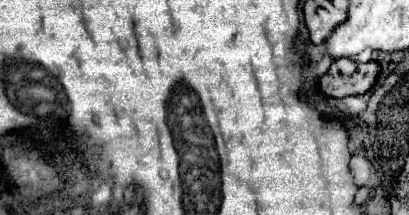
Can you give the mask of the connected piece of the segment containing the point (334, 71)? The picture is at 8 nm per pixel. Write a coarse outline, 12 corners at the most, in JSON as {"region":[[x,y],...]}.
{"region":[[335,59],[321,77],[325,95],[367,93],[379,63]]}

